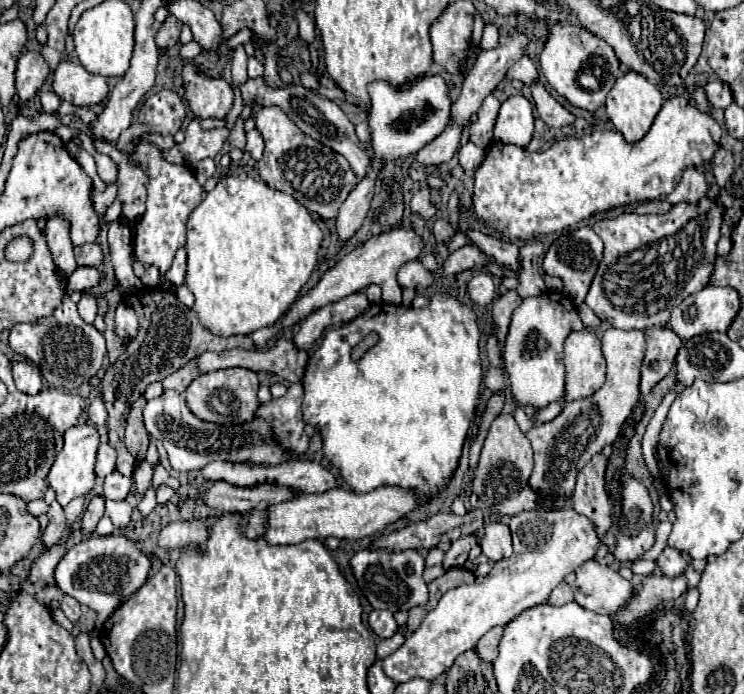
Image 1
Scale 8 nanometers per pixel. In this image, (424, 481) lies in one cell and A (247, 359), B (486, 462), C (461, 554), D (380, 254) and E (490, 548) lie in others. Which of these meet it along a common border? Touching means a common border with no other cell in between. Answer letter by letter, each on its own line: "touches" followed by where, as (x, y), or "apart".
A: touches (304, 370)
B: apart
C: apart
D: touches (390, 303)
E: apart

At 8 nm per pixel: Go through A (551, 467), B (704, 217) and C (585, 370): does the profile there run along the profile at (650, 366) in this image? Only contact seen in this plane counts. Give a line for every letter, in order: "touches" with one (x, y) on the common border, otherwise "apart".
A: touches (641, 362)
B: touches (655, 326)
C: apart

